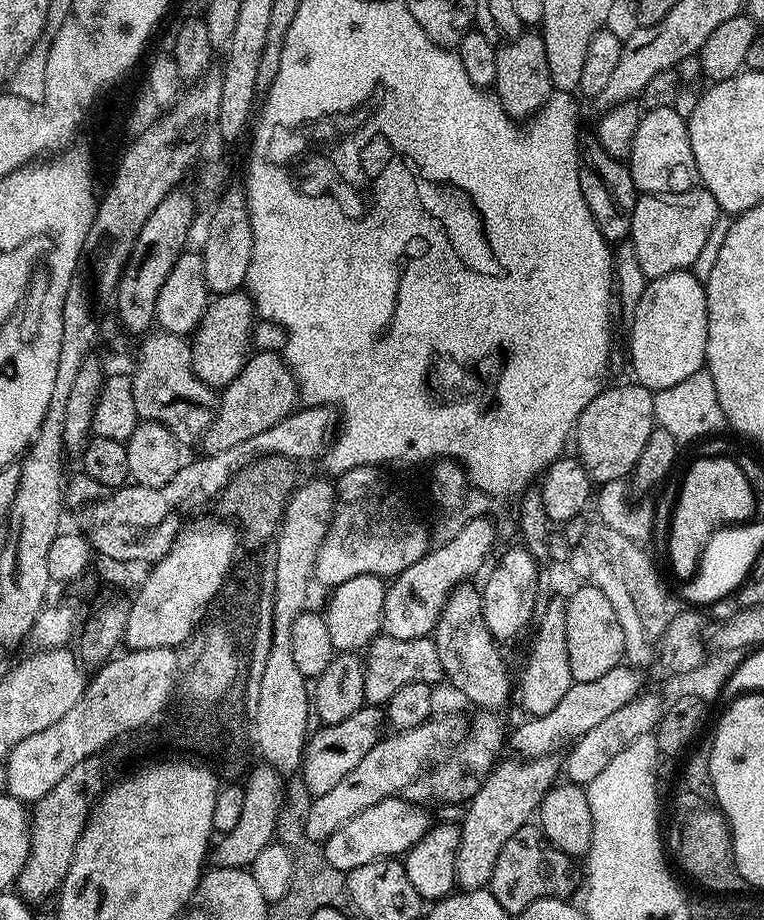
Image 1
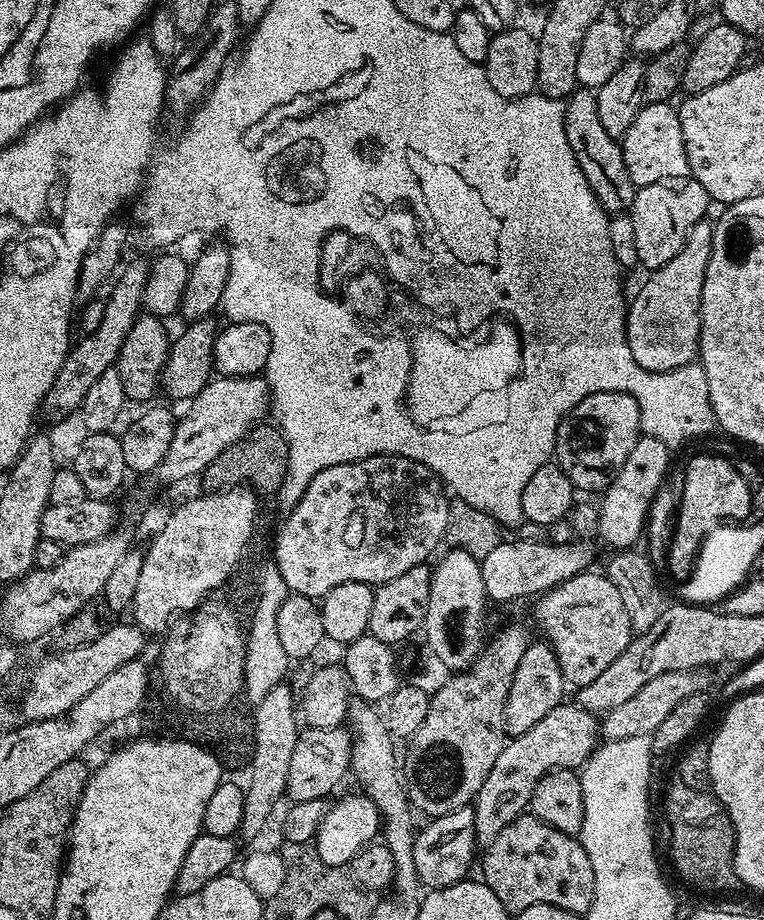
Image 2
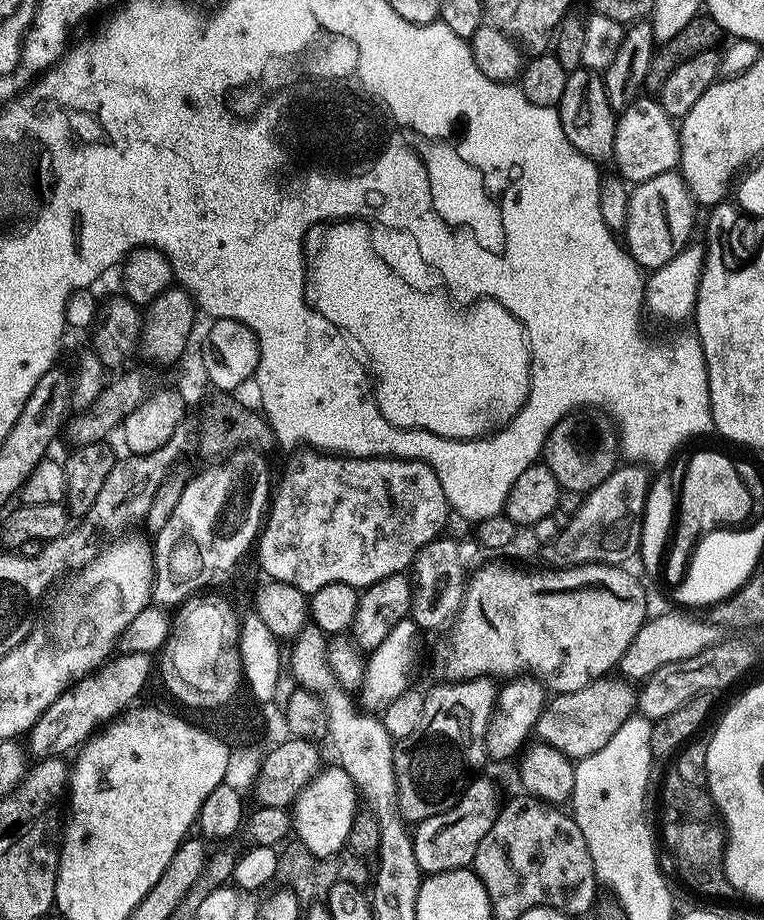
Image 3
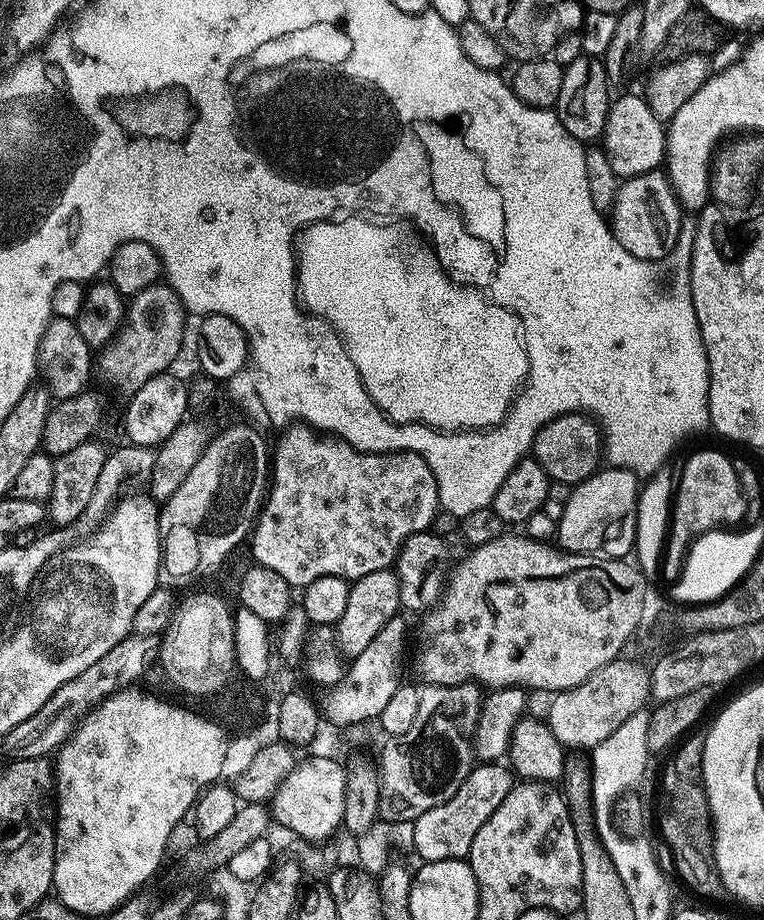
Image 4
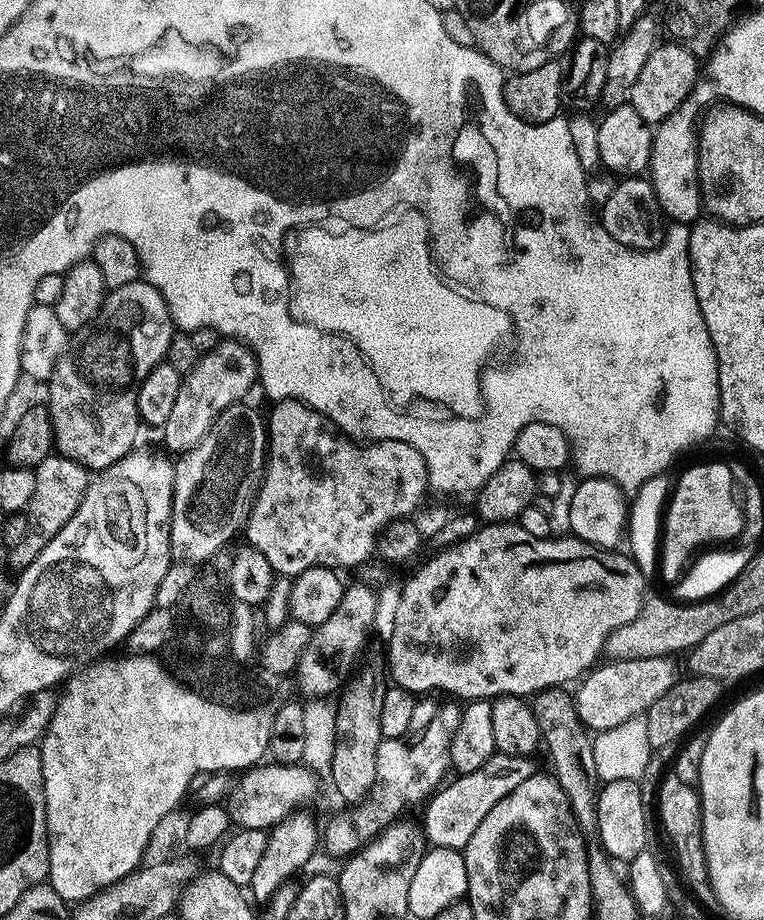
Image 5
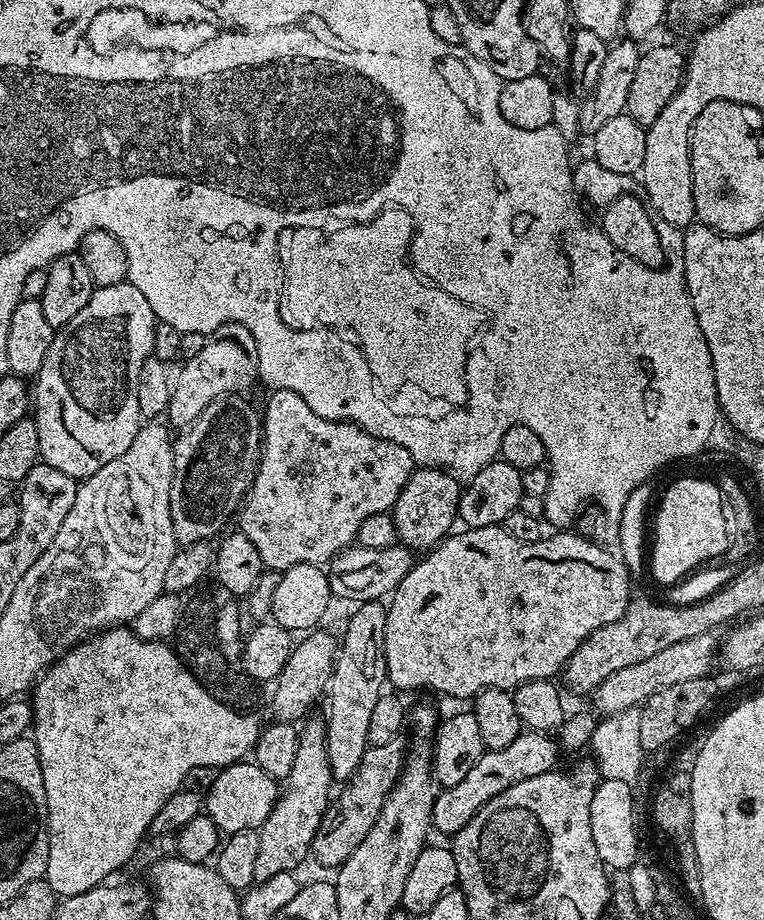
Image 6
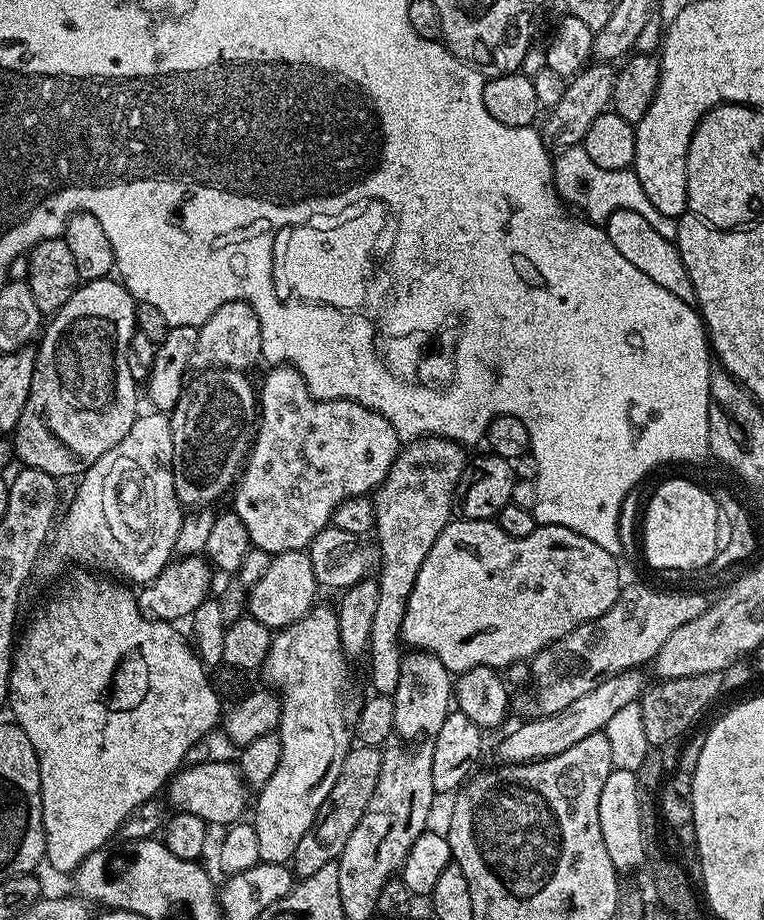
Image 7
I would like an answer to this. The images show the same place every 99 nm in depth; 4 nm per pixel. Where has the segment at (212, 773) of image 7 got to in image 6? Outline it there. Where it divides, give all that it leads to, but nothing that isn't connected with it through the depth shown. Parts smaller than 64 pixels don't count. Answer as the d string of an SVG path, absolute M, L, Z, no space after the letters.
M255 762L225 764L217 772L203 797L203 811L224 834L259 829L276 804L278 781Z

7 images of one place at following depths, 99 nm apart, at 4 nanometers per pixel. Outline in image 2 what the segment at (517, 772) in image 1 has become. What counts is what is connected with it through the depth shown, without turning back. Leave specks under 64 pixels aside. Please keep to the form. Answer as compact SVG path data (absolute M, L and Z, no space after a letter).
M561 702L538 726L530 726L526 734L511 737L498 754L482 790L478 790L474 801L474 826L476 839L487 846L498 834L517 819L525 815L532 802L532 791L537 780L541 780L553 768L579 769L598 747L598 720L575 702Z

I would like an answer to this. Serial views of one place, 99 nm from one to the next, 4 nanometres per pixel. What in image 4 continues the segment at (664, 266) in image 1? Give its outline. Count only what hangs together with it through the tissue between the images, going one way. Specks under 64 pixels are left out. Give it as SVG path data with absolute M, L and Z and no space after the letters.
M657 170L627 177L619 185L616 197L610 209L610 231L634 258L639 260L663 261L674 249L680 237L682 209L668 185L667 175Z

